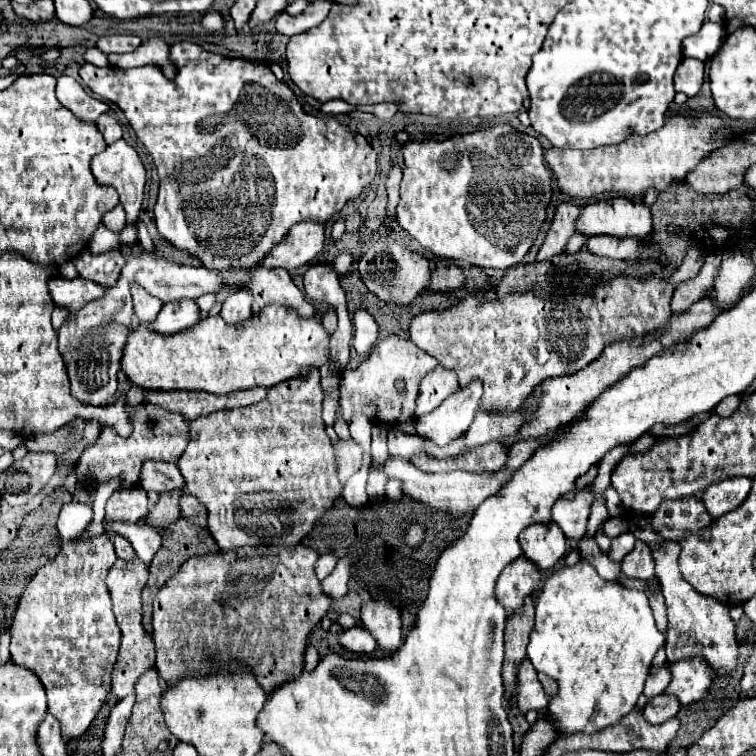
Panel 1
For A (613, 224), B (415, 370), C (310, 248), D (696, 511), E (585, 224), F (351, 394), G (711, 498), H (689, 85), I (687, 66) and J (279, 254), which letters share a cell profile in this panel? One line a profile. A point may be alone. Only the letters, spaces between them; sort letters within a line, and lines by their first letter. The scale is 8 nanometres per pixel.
A E
B F
C J
D
G
H I

